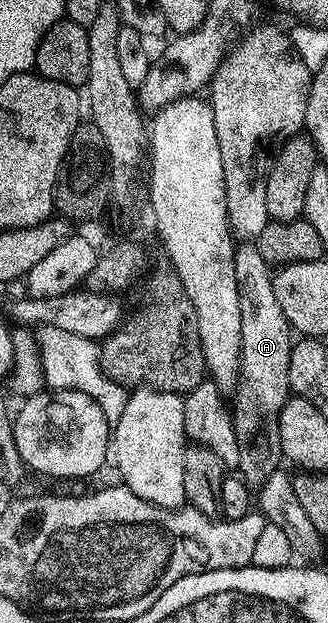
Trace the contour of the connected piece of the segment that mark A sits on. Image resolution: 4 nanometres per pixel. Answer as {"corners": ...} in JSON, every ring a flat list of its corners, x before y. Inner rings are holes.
{"corners":[[241,243,236,245,233,254,241,314,241,378,235,390,237,406,235,404,232,409,235,434,239,438,239,466,236,471,248,482,250,489,260,490,271,478,271,474,278,472,283,464,279,418,283,406,291,395,289,379,291,378,291,350,295,343,295,333,289,327,287,314,283,314,283,306,279,306,279,298,275,298,274,273,271,271,271,265,263,258,263,254,259,254,256,243]]}

